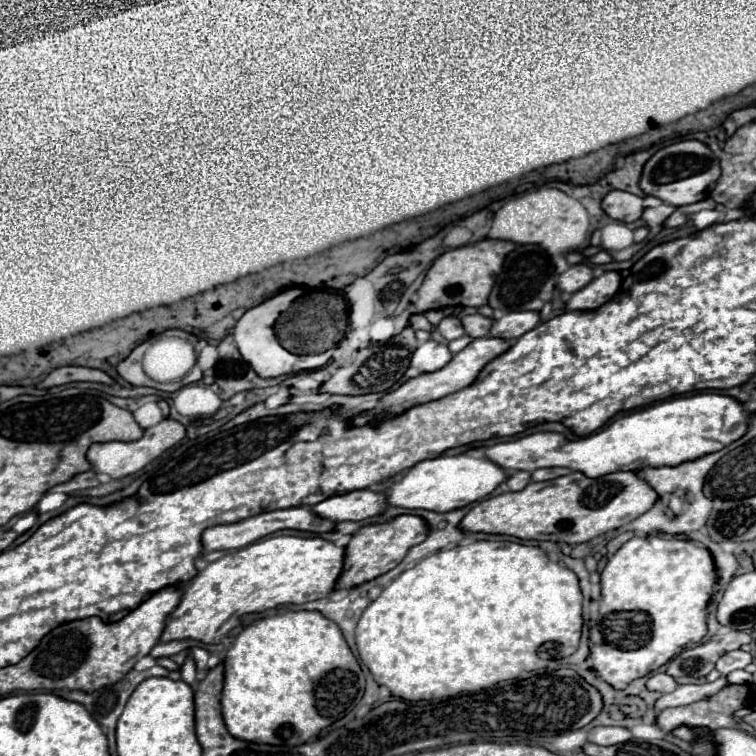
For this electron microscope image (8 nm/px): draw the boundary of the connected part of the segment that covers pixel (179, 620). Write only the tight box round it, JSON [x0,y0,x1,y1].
[159,537,343,645]

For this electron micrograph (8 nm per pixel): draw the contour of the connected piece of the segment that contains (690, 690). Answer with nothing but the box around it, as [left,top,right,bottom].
[655,677,727,713]

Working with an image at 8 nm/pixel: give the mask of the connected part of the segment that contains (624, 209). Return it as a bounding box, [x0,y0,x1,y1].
[603,191,643,223]

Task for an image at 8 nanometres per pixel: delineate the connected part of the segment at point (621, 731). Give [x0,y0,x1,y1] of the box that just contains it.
[589,727,631,745]

